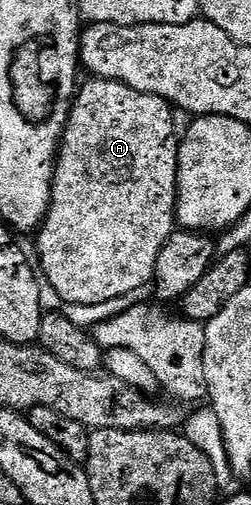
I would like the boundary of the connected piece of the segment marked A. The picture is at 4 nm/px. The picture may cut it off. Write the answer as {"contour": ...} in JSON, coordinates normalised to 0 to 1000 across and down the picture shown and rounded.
{"contour":[[[382,152],[327,162],[307,174],[291,214],[275,220],[275,238],[259,263],[243,269],[243,289],[227,303],[227,321],[211,335],[211,394],[195,400],[195,424],[155,451],[139,483],[159,505],[155,537],[171,552],[203,562],[219,578],[259,600],[299,604],[394,604],[398,598],[454,594],[498,580],[570,566],[610,550],[618,517],[633,517],[633,493],[665,479],[705,442],[705,293],[709,269],[689,269],[693,214],[649,192],[602,184],[554,184],[454,156]]]}

